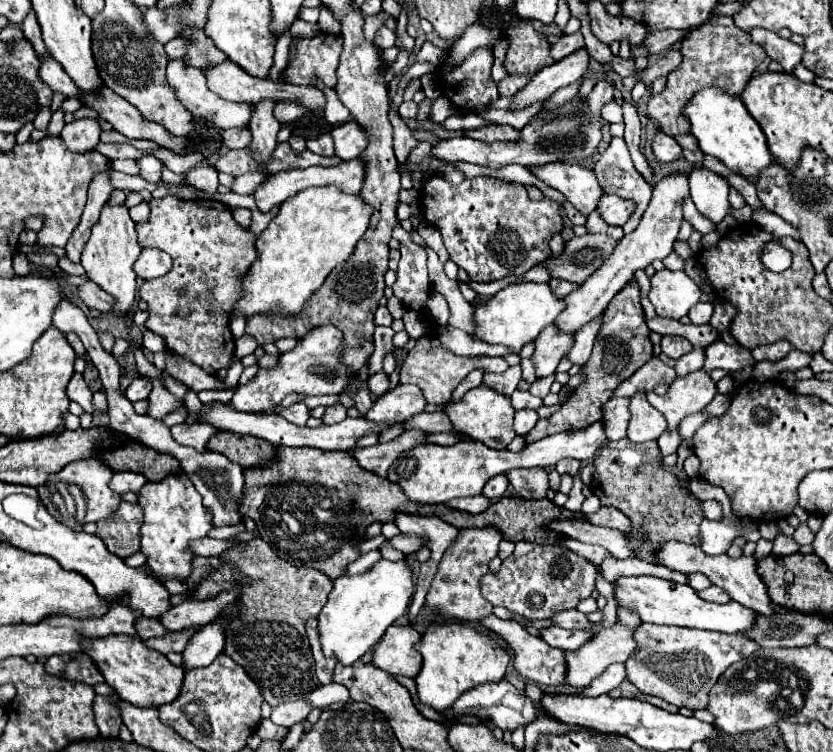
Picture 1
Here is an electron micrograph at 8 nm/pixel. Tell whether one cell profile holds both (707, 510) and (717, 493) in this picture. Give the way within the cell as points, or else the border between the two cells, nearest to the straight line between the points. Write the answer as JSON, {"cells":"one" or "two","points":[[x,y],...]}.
{"cells":"two","points":[[701,502],[705,502],[706,500],[718,500],[719,502],[721,502],[723,509],[723,517],[721,521]]}

